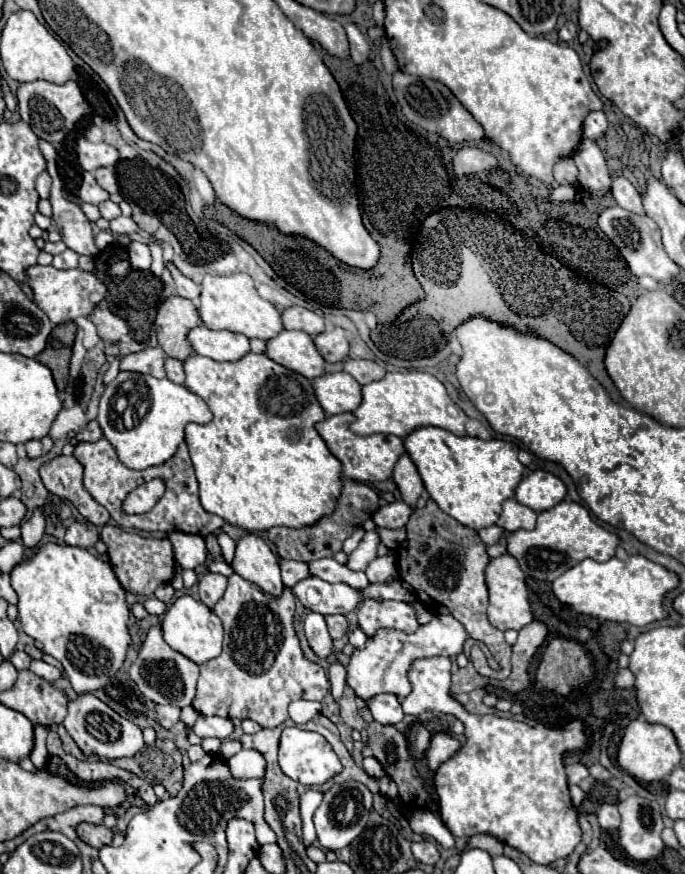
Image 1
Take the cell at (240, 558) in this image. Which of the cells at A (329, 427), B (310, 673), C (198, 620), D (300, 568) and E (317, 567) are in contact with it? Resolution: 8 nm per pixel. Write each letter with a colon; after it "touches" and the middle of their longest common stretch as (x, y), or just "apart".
A: apart
B: touches (258, 585)
C: apart
D: touches (279, 572)
E: apart

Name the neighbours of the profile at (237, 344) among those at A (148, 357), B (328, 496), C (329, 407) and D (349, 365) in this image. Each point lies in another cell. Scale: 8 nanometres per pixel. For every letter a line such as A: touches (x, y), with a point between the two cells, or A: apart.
A: apart
B: touches (219, 360)
C: apart
D: apart

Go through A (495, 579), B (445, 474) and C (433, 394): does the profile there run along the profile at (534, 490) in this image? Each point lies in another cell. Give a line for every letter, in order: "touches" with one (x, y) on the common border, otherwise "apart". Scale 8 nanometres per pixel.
A: apart
B: touches (516, 486)
C: apart

